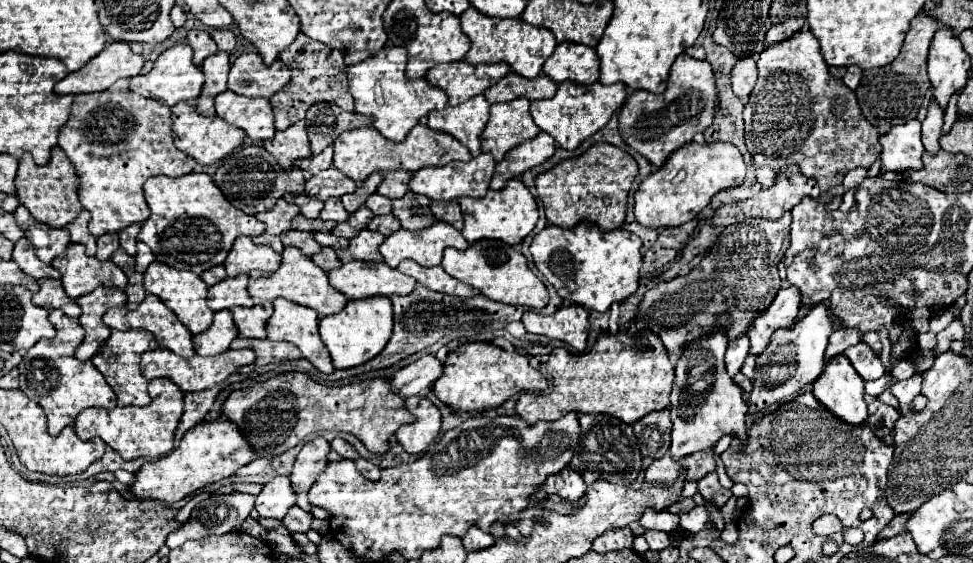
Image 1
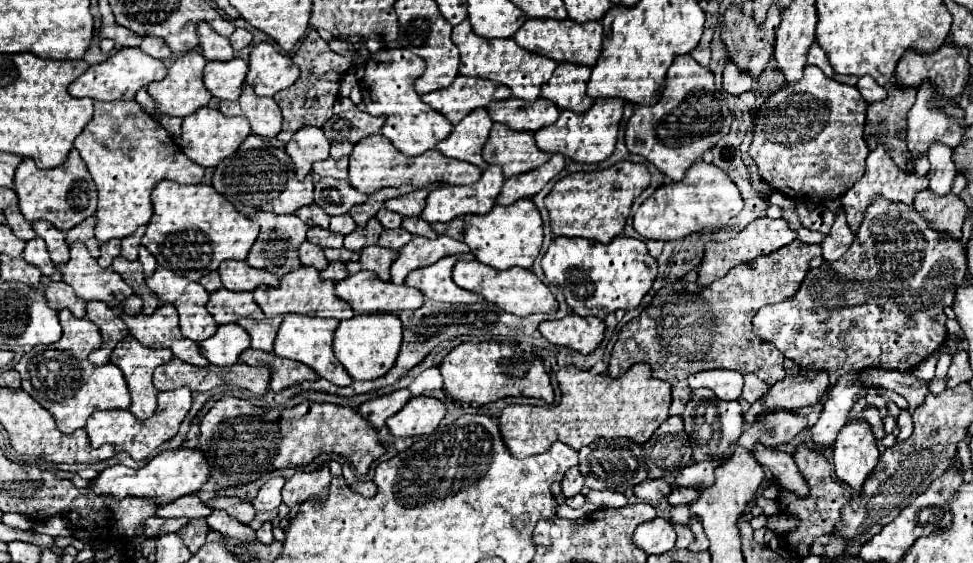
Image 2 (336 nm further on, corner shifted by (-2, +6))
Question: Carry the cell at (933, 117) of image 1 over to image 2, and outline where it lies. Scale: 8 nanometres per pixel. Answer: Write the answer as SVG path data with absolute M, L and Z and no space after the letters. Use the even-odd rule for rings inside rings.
M931 143L927 149L929 161L931 161L931 179L929 189L937 195L945 195L951 191L953 177L957 173L953 161L951 161L951 147L943 143Z

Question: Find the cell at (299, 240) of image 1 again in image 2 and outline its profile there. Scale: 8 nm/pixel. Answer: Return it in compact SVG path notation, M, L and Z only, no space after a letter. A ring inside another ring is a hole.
M305 241L301 247L299 247L299 259L301 259L301 265L311 265L315 267L317 271L323 271L327 267L327 259L323 255L323 249Z

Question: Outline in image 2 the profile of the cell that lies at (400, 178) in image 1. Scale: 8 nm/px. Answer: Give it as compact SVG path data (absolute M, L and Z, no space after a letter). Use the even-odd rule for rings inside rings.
M419 189L419 191L407 193L407 195L401 195L401 197L395 197L395 199L387 199L385 207L389 211L399 213L399 215L419 215L425 207L427 193L429 193L427 189Z

